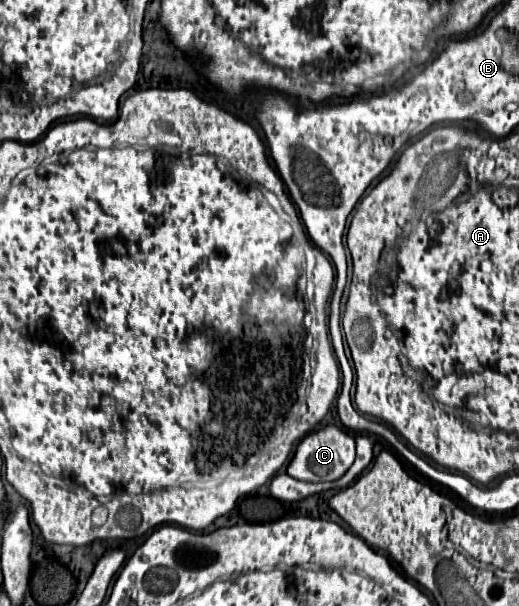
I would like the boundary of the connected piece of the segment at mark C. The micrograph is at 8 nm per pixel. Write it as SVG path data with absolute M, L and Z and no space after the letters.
M335 425L321 427L315 433L309 433L295 451L295 457L291 459L287 473L295 479L307 481L307 483L323 483L323 481L337 481L355 461L355 437L351 433L345 433L343 429Z

